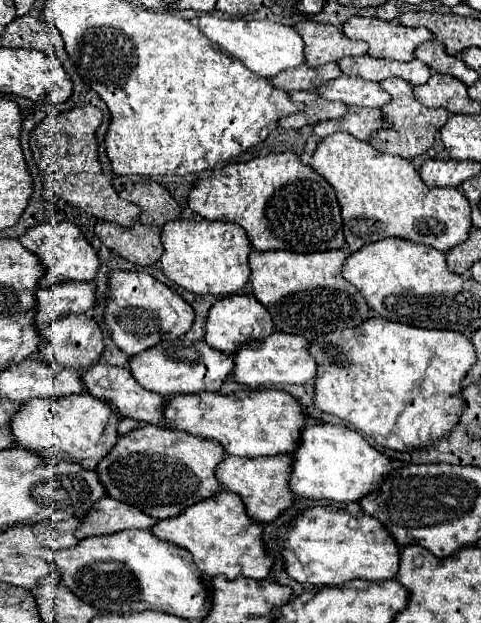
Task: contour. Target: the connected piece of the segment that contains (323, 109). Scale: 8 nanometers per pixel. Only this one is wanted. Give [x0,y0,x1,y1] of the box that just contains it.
[291,92,347,124]

